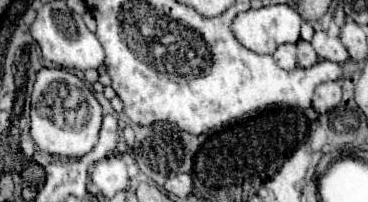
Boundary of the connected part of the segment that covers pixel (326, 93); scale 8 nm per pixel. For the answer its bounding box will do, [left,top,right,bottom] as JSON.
[312,81,342,113]

